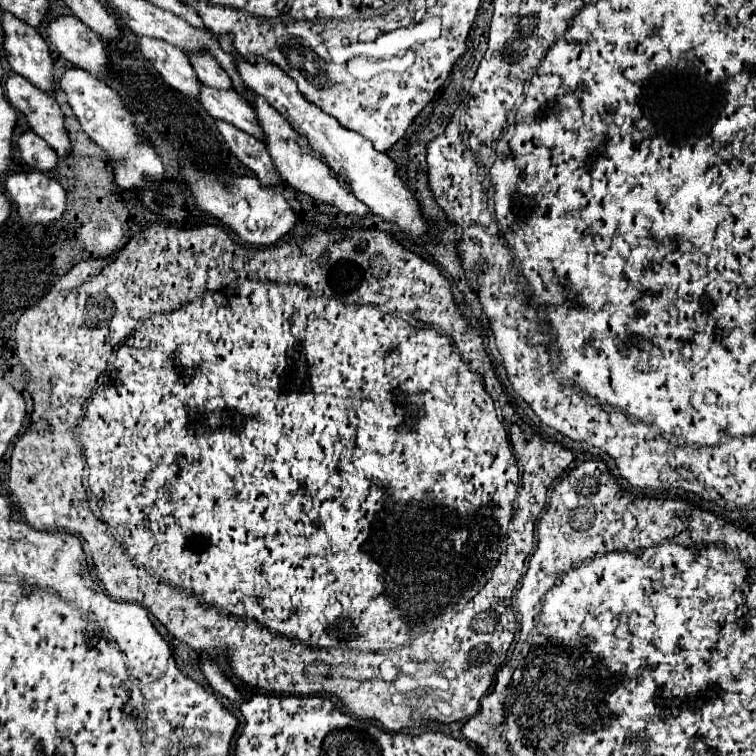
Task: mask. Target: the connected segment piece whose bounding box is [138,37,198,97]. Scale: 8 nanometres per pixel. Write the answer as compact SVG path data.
M138 37L140 39L140 51L142 55L152 63L152 67L164 77L164 81L190 95L196 97L196 73L184 53L176 45L170 45L162 39L154 37Z

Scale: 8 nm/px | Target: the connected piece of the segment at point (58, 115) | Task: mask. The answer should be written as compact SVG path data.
M10 73L6 79L6 97L14 109L18 109L28 125L58 153L68 155L72 145L66 135L64 115L54 97L42 89L36 89L22 75Z

